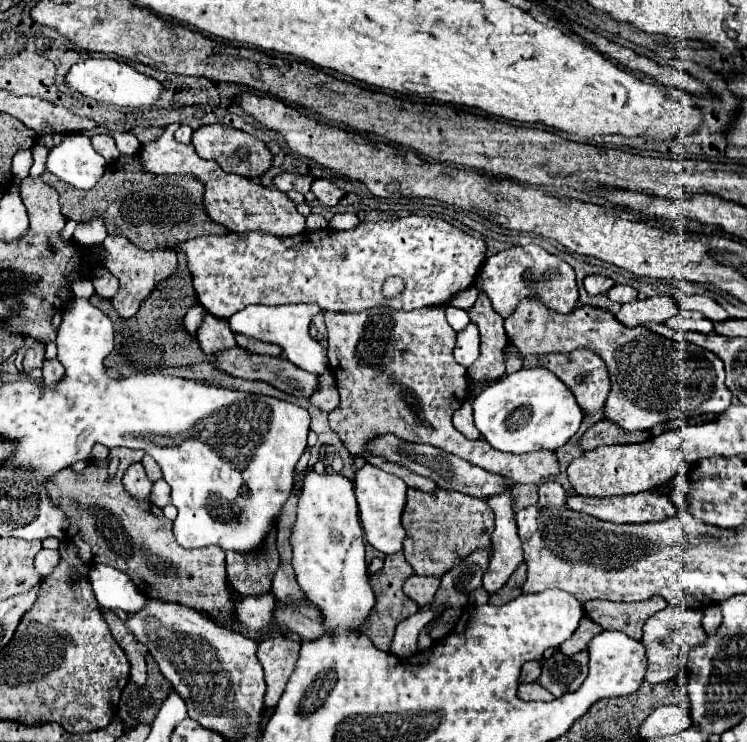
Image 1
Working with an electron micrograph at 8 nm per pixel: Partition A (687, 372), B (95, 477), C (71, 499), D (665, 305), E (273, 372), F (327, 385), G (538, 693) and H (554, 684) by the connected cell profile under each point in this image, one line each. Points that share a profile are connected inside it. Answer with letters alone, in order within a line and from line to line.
A
B C
D
E
F
G
H

